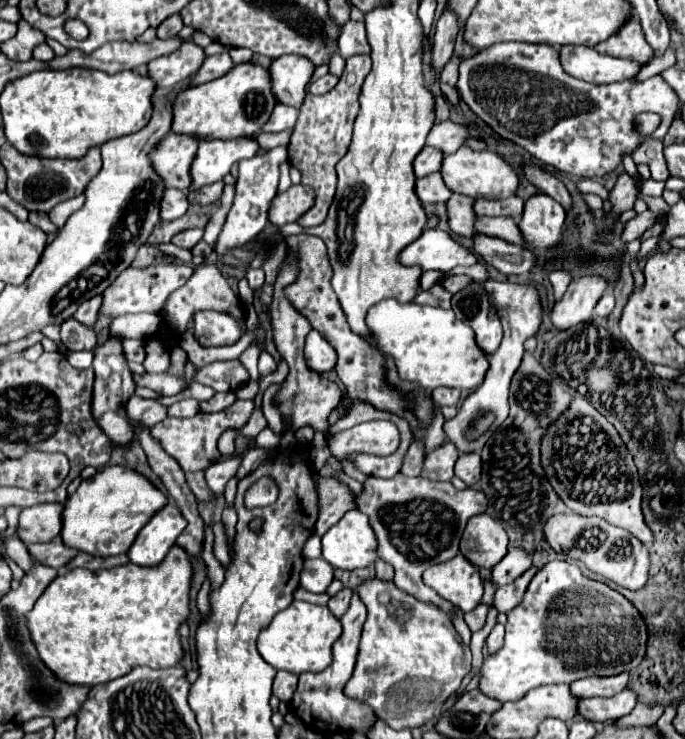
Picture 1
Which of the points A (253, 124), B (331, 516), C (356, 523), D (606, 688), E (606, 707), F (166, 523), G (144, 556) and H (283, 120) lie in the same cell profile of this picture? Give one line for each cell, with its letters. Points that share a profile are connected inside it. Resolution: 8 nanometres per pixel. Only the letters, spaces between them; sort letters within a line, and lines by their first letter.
A
B
C
D
E
F G
H

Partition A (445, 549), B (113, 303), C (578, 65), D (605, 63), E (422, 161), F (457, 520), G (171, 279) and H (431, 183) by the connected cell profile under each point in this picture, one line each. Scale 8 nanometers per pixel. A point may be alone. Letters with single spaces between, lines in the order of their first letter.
A F
B G
C D
E
H

